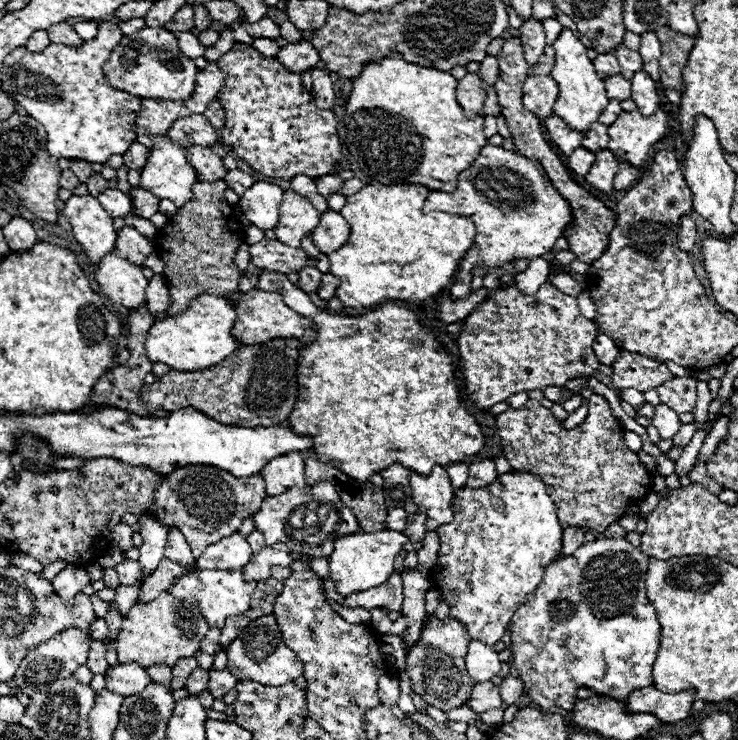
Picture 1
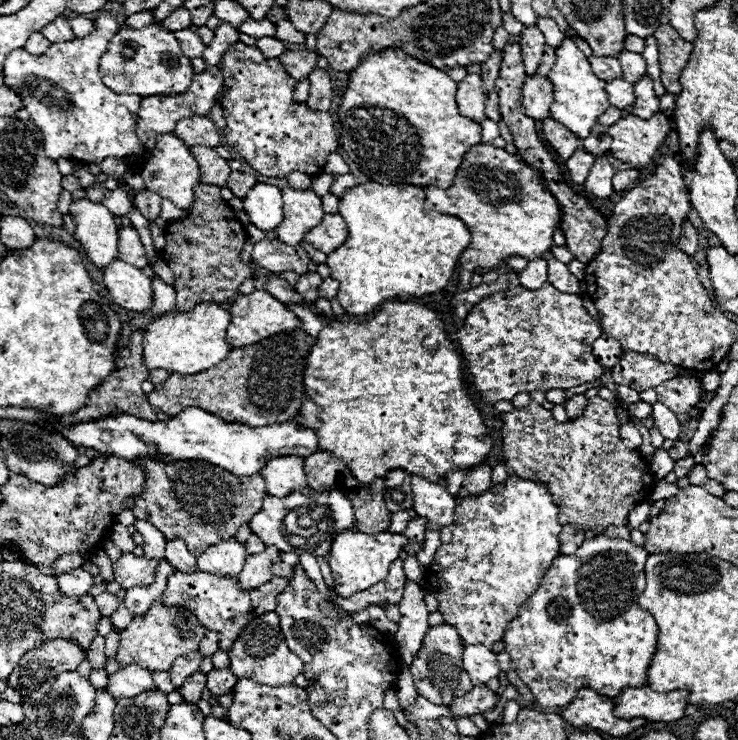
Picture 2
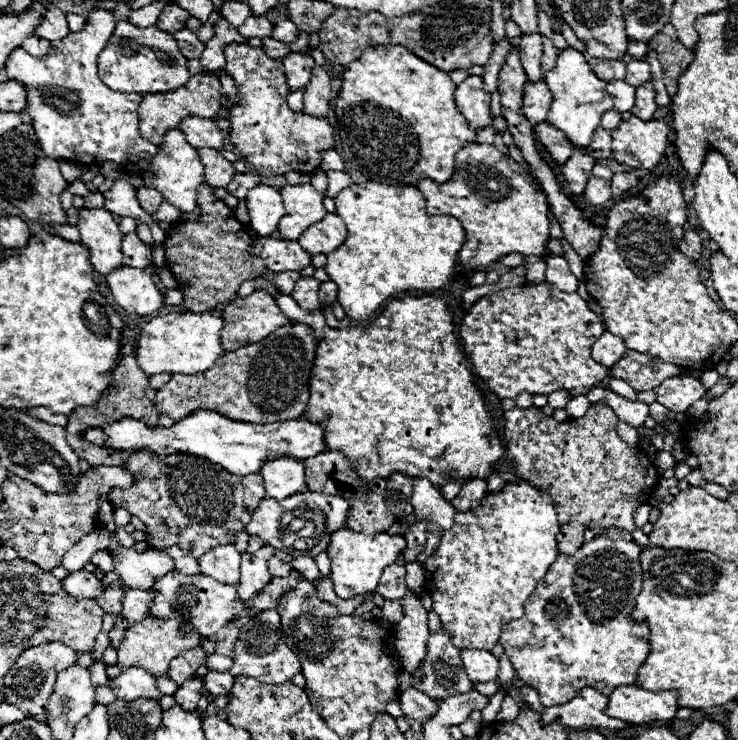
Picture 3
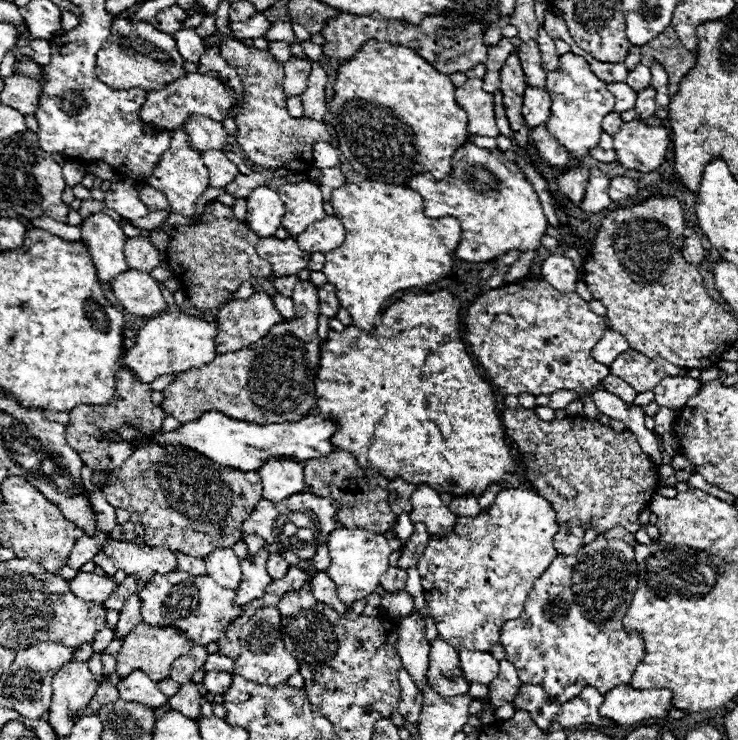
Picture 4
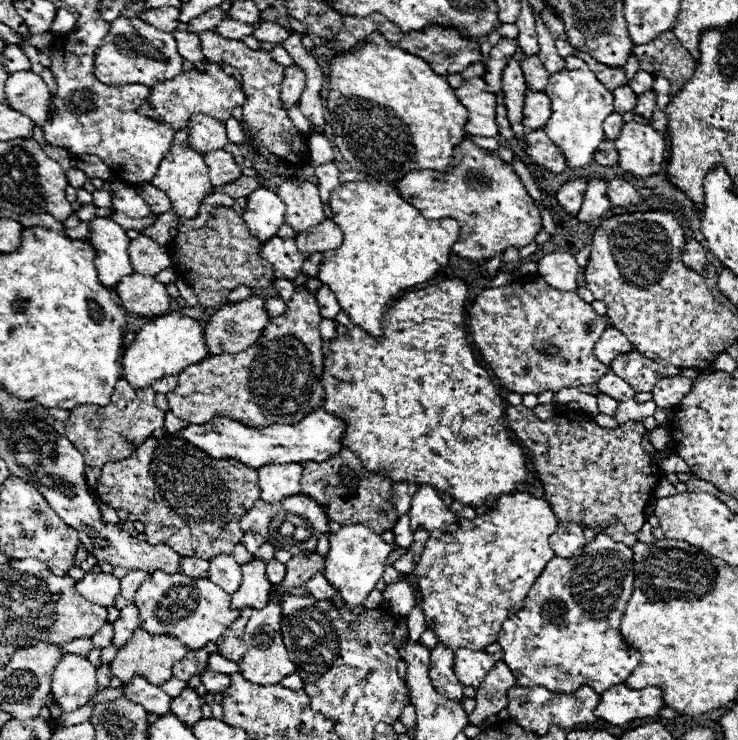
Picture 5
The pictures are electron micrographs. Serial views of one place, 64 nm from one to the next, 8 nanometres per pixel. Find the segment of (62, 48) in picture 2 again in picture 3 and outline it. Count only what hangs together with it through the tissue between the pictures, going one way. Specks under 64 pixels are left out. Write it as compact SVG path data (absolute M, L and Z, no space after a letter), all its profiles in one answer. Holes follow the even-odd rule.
M94 6L90 14L86 16L86 28L82 32L70 32L66 38L52 44L50 54L44 60L38 60L30 56L24 50L14 50L14 56L8 56L6 60L6 72L10 80L24 82L28 88L28 114L34 120L34 130L38 134L38 142L46 156L54 160L76 160L84 164L102 164L102 162L116 162L120 166L126 166L126 174L142 174L154 160L154 156L160 152L160 144L152 144L144 140L138 132L138 106L142 102L142 94L124 94L114 92L102 80L96 72L96 60L106 42L110 40L112 32L116 28L116 18L104 10Z

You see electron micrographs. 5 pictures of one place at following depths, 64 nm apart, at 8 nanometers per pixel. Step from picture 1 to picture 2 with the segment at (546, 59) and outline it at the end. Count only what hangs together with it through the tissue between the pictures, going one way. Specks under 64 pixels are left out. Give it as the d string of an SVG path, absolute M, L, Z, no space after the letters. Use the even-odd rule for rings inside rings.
M546 44L544 56L542 56L542 64L538 66L538 74L540 74L540 76L548 76L548 72L550 72L552 66L554 66L554 62L556 62L556 50Z

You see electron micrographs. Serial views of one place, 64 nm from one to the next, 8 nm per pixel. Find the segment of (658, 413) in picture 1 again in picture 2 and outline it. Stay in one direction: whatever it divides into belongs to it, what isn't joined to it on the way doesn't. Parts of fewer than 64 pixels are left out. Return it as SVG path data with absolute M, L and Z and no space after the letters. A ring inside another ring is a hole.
M660 402L652 404L652 418L654 418L654 428L658 428L664 438L670 438L670 440L680 438L680 428L682 426L680 426L676 414L670 408L666 408Z

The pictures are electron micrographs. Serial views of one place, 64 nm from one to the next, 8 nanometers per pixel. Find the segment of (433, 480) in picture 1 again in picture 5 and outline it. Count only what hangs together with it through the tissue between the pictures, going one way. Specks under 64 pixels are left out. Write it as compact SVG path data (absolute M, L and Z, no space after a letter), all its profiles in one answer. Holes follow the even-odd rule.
M420 486L418 496L414 496L412 500L408 518L412 530L418 530L422 526L424 530L434 532L448 530L452 524L456 524L456 516L450 512L450 508L438 496L438 490L434 490L432 486Z

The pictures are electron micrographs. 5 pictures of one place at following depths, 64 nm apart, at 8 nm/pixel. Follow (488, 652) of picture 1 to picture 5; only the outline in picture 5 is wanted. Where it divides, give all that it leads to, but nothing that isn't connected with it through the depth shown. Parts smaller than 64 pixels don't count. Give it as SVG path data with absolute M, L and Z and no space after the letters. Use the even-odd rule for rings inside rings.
M454 650L454 674L464 686L480 686L484 676L494 668L494 660L480 650Z

